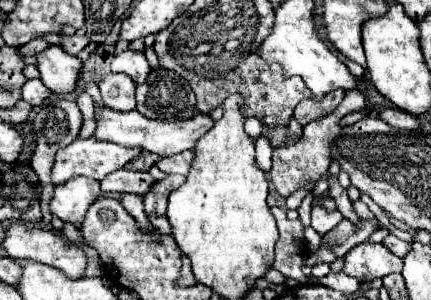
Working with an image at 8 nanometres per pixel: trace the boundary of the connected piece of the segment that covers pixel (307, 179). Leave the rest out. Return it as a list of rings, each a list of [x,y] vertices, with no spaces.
[[[345,92],[345,98],[343,102],[337,106],[337,110],[331,114],[331,116],[325,116],[319,120],[310,122],[303,127],[303,134],[301,140],[293,146],[287,146],[287,148],[277,148],[273,150],[273,168],[269,172],[271,176],[271,182],[275,184],[275,190],[287,198],[291,196],[297,188],[301,188],[301,184],[317,184],[319,176],[325,174],[329,170],[329,164],[331,164],[331,158],[329,158],[329,146],[333,144],[333,140],[337,138],[341,126],[339,126],[339,120],[349,114],[349,112],[357,112],[359,108],[365,106],[365,96],[361,92]]]

